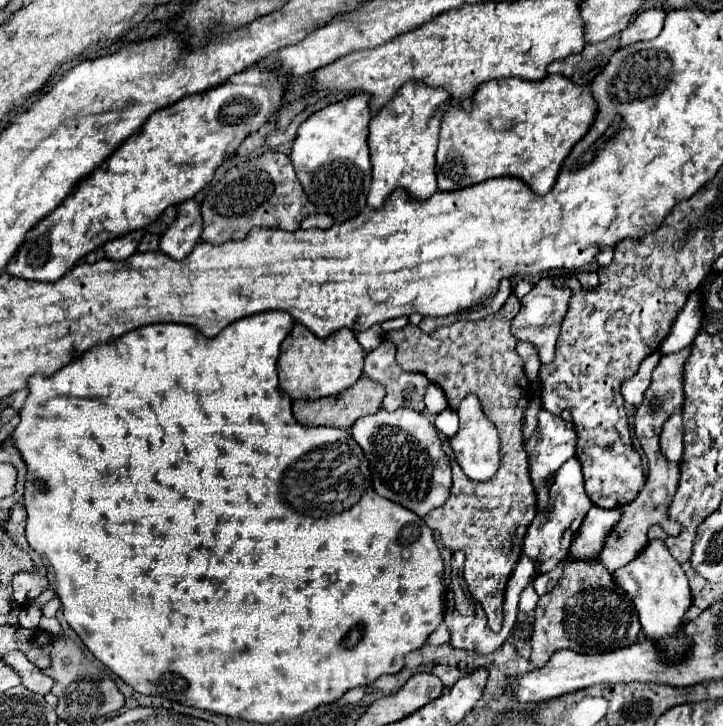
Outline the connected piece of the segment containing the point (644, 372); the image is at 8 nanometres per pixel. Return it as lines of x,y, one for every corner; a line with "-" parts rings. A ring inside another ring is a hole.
659,352
649,354
649,356
641,362
637,374
631,376
631,378
627,378
627,380
623,382
623,386
621,386
621,394
623,394
623,398
625,398
627,404
633,404
633,406
639,406
639,404
641,404
641,400
643,400
643,392
649,388
651,372
653,372
653,368
657,366
659,358
661,358

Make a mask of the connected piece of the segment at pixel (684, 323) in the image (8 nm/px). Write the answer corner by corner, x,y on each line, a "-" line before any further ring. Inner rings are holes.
695,290
689,296
685,308
677,314
669,336
661,342
659,352
661,354
675,354
683,348
689,348
695,334
701,328
701,320
703,320
703,296
701,296
701,290

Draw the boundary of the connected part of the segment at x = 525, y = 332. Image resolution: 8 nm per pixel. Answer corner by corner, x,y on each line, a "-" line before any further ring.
541,278
533,290
523,296
521,300
521,310
519,314
513,318
513,326
511,326
511,334
517,338
517,340
527,340
527,342
533,342
537,346
537,352
539,352
539,358
541,358
541,364
545,366
547,362
553,360
553,354
555,354
555,342
557,342
557,334
559,334
559,328
561,328
561,322
565,318
565,310
569,308
569,298
573,296
571,288
557,288
555,286
555,278

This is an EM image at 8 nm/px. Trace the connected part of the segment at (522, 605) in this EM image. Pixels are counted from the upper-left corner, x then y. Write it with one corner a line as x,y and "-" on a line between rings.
533,580
527,584
527,588
521,592
521,600
519,600
519,616
525,618
529,616
533,610
535,610
535,604
537,604
539,596
537,592
533,590

